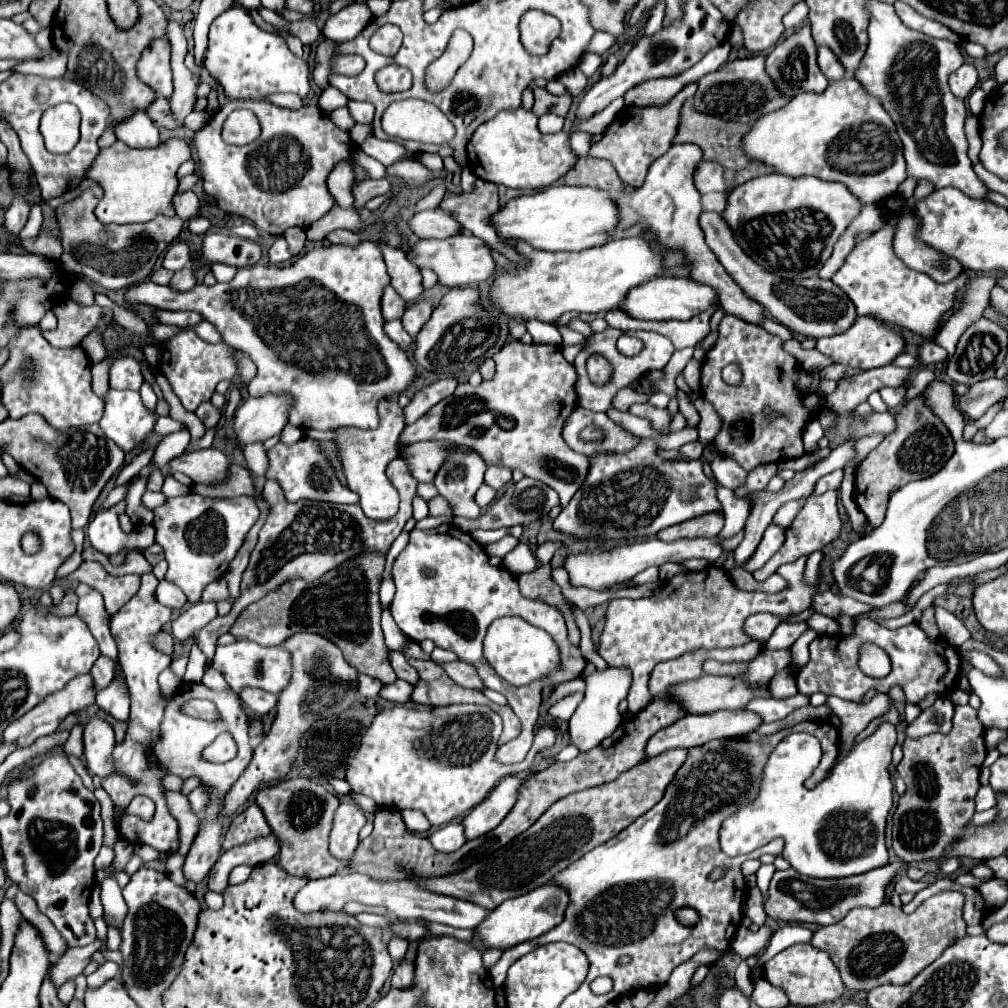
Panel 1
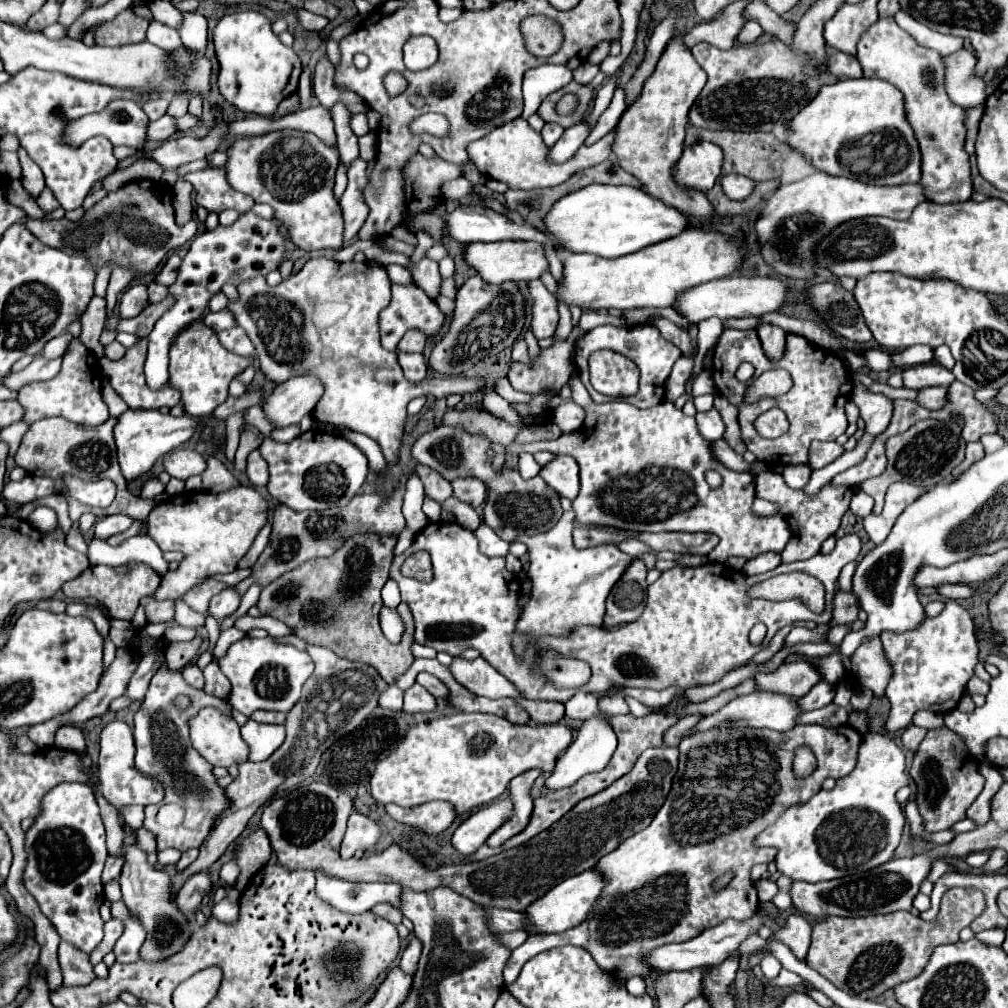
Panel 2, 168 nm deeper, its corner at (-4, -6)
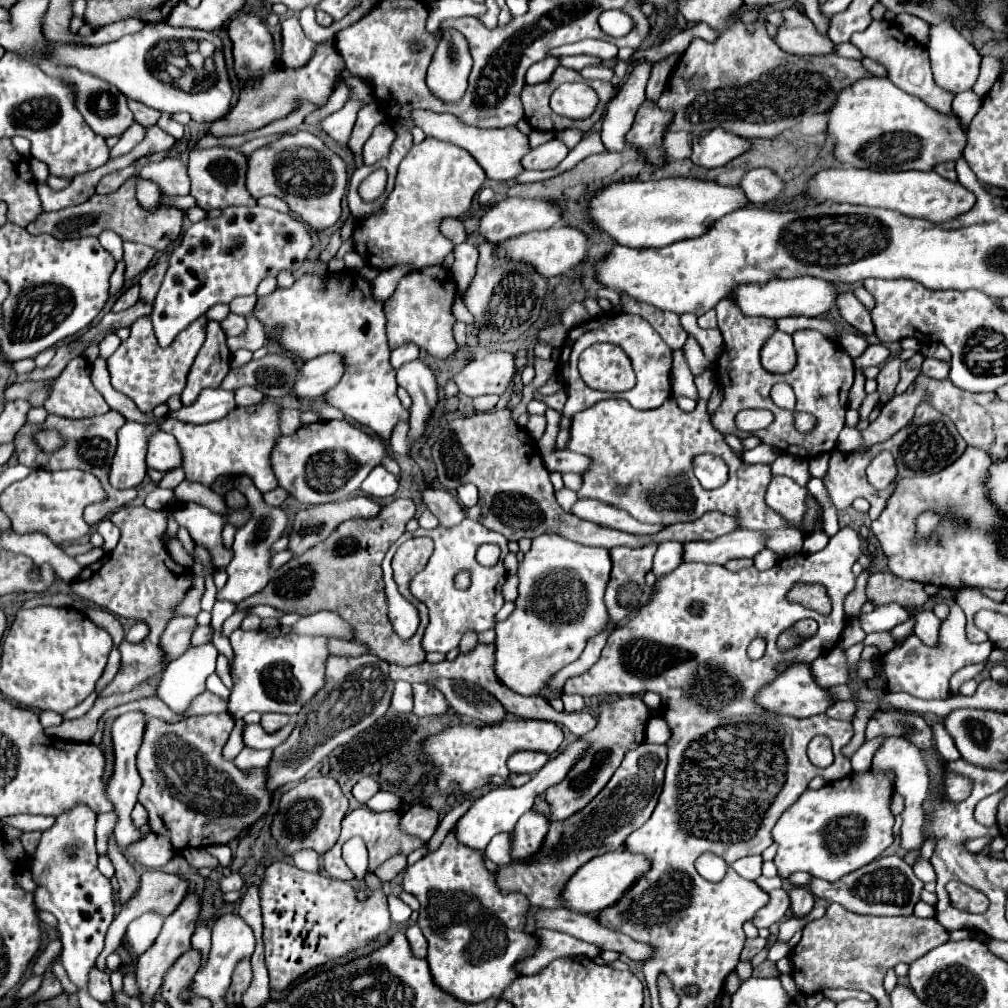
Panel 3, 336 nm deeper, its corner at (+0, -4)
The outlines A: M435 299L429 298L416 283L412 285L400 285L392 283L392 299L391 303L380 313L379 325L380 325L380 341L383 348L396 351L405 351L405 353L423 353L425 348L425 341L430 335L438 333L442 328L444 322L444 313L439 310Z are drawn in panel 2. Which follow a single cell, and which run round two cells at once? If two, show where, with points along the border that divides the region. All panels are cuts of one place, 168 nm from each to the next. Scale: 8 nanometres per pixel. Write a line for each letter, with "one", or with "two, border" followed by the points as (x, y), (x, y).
A: two, border (427, 336), (420, 329), (411, 328), (400, 338), (396, 346), (397, 348)

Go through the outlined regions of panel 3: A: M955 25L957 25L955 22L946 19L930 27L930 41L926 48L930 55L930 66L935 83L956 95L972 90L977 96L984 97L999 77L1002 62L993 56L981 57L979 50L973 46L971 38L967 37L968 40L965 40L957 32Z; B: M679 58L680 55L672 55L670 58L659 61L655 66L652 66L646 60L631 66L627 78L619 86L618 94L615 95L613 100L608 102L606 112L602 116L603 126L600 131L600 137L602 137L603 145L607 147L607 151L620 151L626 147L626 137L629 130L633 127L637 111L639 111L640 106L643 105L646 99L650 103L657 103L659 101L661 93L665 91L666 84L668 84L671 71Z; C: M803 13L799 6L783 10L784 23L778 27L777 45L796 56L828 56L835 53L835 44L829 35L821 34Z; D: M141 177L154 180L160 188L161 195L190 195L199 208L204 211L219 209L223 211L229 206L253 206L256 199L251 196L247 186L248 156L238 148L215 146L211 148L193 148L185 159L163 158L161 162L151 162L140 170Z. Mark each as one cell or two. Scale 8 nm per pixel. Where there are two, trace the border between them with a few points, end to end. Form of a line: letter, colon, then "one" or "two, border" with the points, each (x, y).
A: two, border (981, 57), (978, 65), (978, 74), (972, 89)
B: two, border (652, 66), (646, 81), (646, 98)
C: one
D: two, border (186, 159), (189, 177), (190, 194)

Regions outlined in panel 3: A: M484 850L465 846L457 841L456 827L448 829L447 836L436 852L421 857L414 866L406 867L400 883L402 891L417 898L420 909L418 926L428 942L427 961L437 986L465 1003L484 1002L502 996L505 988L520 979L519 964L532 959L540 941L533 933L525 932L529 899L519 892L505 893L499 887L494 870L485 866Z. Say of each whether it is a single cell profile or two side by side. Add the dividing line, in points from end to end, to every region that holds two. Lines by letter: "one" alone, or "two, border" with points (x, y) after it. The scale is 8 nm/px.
A: one

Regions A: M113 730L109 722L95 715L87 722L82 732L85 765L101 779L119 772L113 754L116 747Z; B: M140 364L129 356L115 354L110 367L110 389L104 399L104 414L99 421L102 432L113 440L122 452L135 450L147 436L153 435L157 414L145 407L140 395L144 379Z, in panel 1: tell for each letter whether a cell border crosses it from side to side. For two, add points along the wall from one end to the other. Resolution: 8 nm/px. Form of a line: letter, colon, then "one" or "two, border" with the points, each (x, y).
A: one
B: two, border (110, 389), (132, 389), (139, 391)

